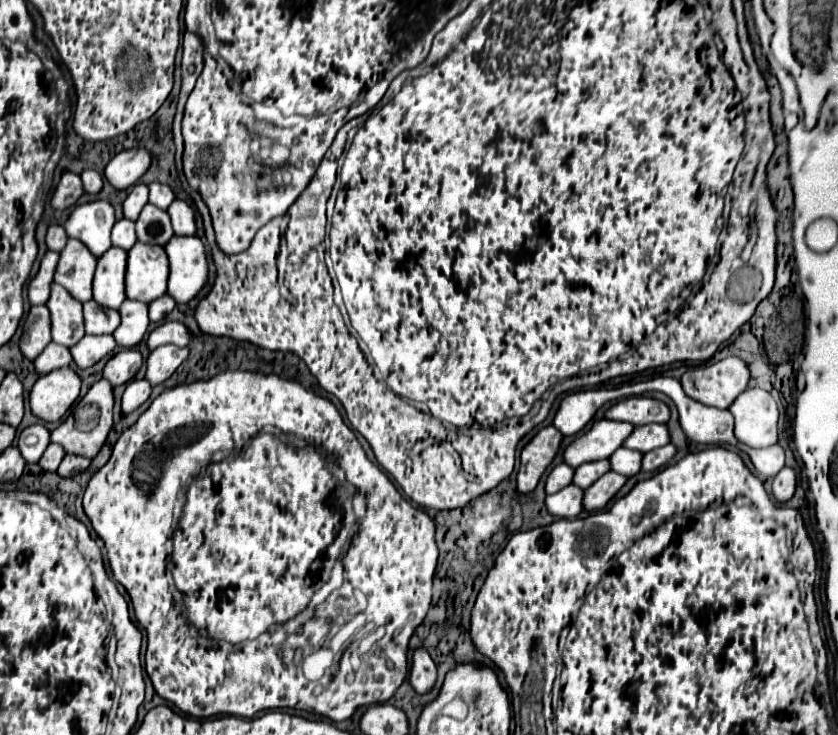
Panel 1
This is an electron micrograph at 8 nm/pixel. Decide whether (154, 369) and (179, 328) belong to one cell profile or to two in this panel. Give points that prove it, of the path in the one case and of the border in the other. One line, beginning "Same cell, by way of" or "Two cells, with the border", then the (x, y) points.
Two cells, with the border (151, 351), (154, 351), (155, 349), (157, 349), (157, 347), (168, 344), (173, 344), (177, 347), (182, 348), (188, 347)

